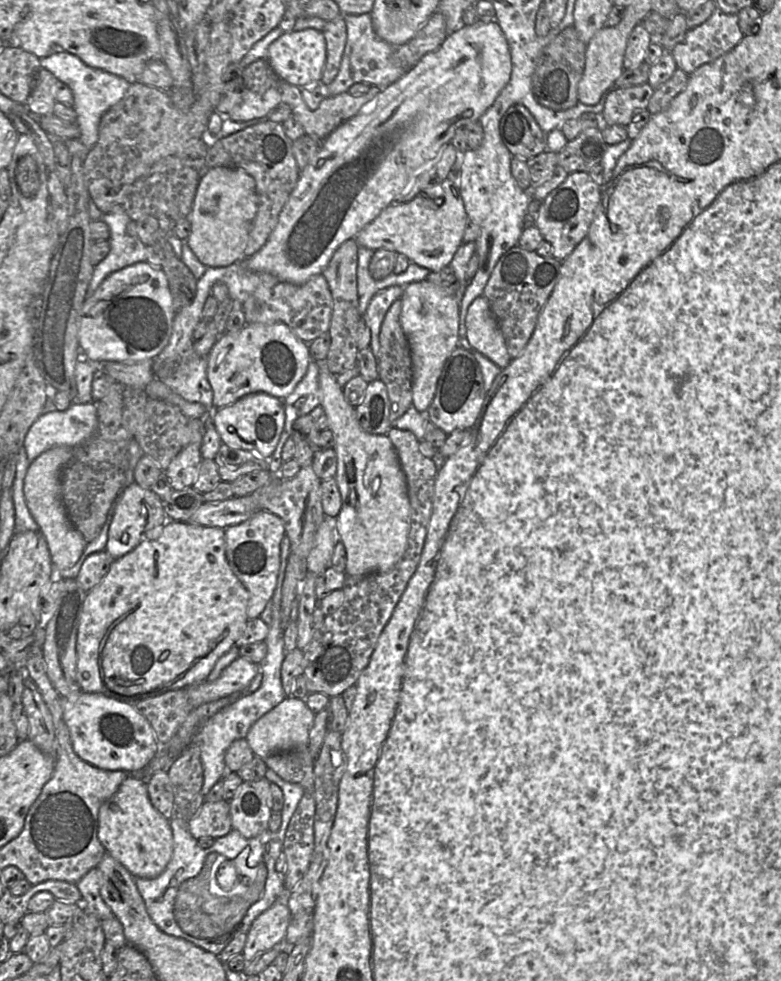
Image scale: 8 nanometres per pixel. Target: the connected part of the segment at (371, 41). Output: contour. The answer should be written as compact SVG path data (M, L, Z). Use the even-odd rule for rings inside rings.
M370 13L361 15L344 15L346 39L340 68L335 79L326 86L326 95L334 96L348 92L357 83L367 83L380 89L391 85L403 77L410 69L395 63L396 47L391 46L375 33Z

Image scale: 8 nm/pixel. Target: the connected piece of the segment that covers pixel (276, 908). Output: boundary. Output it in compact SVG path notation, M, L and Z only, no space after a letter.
M288 891L266 911L261 913L247 932L243 956L246 962L251 961L259 952L284 945L292 915L288 906Z

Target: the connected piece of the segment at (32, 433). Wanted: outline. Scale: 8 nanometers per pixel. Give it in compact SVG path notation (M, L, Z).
M73 401L64 411L58 411L54 407L50 407L45 409L31 425L25 435L23 447L28 460L32 462L43 452L57 446L78 447L95 434L97 427L96 402L82 404Z

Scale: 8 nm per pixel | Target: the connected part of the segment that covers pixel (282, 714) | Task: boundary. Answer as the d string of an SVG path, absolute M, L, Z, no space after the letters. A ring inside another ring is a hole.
M287 696L278 706L258 719L245 738L254 755L263 760L278 752L307 750L315 715L305 700Z

